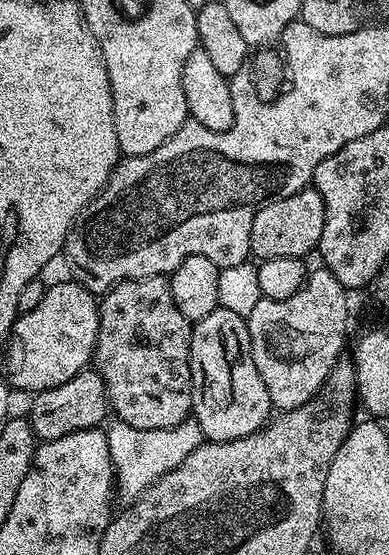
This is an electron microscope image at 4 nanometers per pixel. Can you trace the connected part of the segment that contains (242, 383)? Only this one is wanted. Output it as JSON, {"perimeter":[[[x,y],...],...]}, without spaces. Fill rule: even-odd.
{"perimeter":[[[217,307],[210,315],[193,323],[191,347],[188,349],[191,360],[192,418],[202,429],[205,441],[224,443],[242,439],[263,429],[273,411],[272,401],[258,370],[254,365],[249,342],[249,330],[245,317],[222,307]]]}

